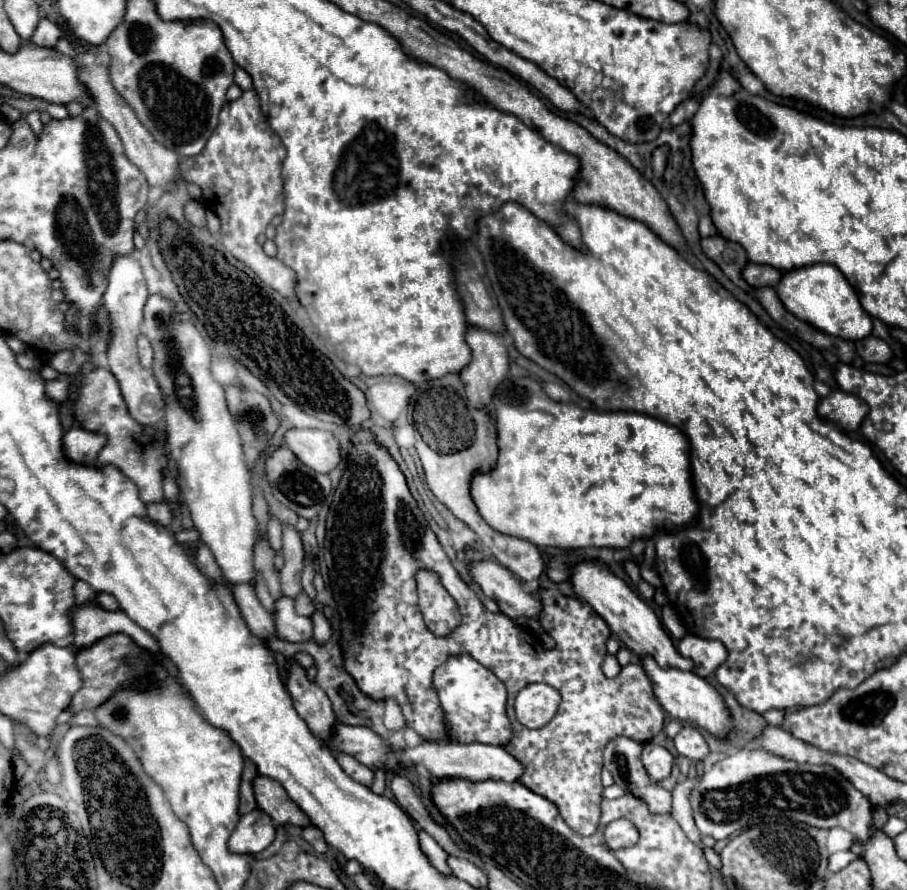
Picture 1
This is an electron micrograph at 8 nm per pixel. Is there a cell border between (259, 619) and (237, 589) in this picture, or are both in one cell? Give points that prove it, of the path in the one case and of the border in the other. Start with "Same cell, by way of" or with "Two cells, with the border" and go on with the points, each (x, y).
Same cell, by way of (258, 613)

